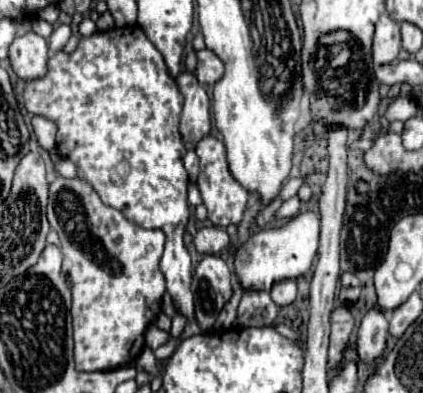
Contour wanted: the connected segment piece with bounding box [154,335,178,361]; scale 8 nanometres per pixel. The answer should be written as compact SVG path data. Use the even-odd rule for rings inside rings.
M168 337L168 341L162 345L162 347L158 347L156 351L154 351L154 355L158 361L164 361L164 359L170 359L170 355L174 353L174 349L176 349L176 345L178 345L178 339L176 337Z

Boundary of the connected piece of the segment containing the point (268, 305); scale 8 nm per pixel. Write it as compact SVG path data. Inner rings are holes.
M248 289L242 295L236 323L240 327L264 327L264 325L272 325L276 315L278 315L278 307L270 299L268 291Z

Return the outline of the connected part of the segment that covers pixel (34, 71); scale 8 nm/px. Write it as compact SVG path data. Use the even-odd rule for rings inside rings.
M28 31L16 37L14 43L10 45L10 61L12 61L14 73L24 81L44 77L46 61L48 61L46 39L36 35L34 31Z

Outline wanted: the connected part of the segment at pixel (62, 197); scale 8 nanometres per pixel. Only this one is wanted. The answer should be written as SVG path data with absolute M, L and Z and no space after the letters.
M56 177L50 183L48 221L60 237L64 269L72 289L72 327L74 327L74 361L78 371L110 371L126 367L146 347L144 333L162 311L166 279L160 271L164 251L164 233L160 229L142 229L130 223L118 209L104 205L98 193L82 179Z

